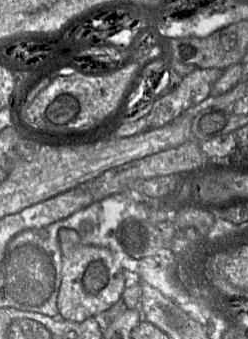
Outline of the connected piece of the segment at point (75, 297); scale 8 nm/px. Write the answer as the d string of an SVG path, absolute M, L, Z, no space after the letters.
M62 228L59 243L62 252L62 277L57 297L60 317L73 322L100 318L121 299L125 289L124 270L109 249L82 244L74 230Z

